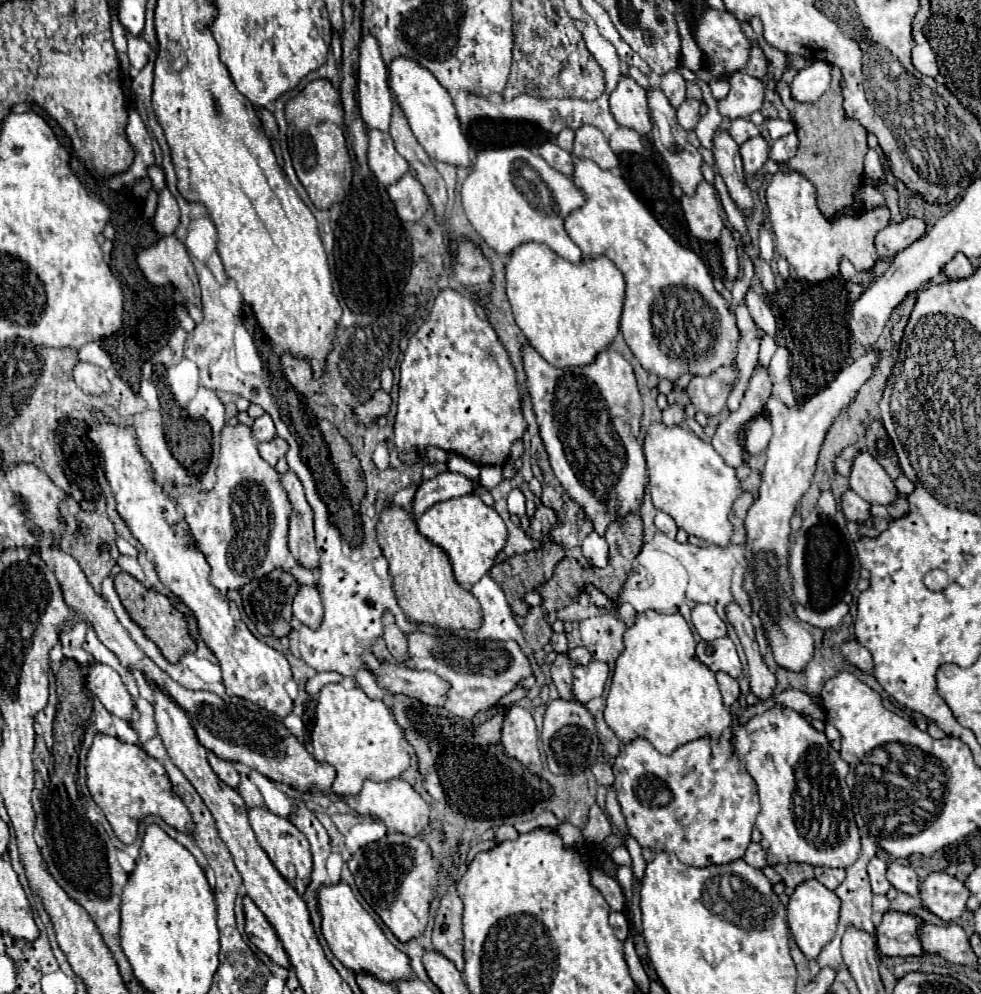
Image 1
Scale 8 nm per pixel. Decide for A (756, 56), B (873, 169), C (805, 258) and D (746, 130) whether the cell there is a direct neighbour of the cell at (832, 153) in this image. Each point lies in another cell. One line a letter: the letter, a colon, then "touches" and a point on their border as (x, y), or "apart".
A: touches (764, 56)
B: touches (862, 164)
C: touches (815, 193)
D: apart

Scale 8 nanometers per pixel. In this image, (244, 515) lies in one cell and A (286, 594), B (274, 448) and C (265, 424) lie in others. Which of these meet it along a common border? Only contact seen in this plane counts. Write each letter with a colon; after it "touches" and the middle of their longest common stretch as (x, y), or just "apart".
A: touches (257, 578)
B: touches (263, 458)
C: touches (253, 436)

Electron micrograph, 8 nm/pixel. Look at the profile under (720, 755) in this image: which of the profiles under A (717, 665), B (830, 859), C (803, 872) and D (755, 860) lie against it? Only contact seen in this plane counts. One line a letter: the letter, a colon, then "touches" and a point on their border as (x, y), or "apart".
A: apart
B: touches (749, 775)
C: apart
D: touches (745, 850)

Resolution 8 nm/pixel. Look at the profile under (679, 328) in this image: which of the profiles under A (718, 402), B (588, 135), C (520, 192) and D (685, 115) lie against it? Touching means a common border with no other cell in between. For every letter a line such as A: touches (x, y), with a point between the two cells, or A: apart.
A: touches (713, 371)
B: touches (595, 163)
C: touches (571, 211)
D: apart

